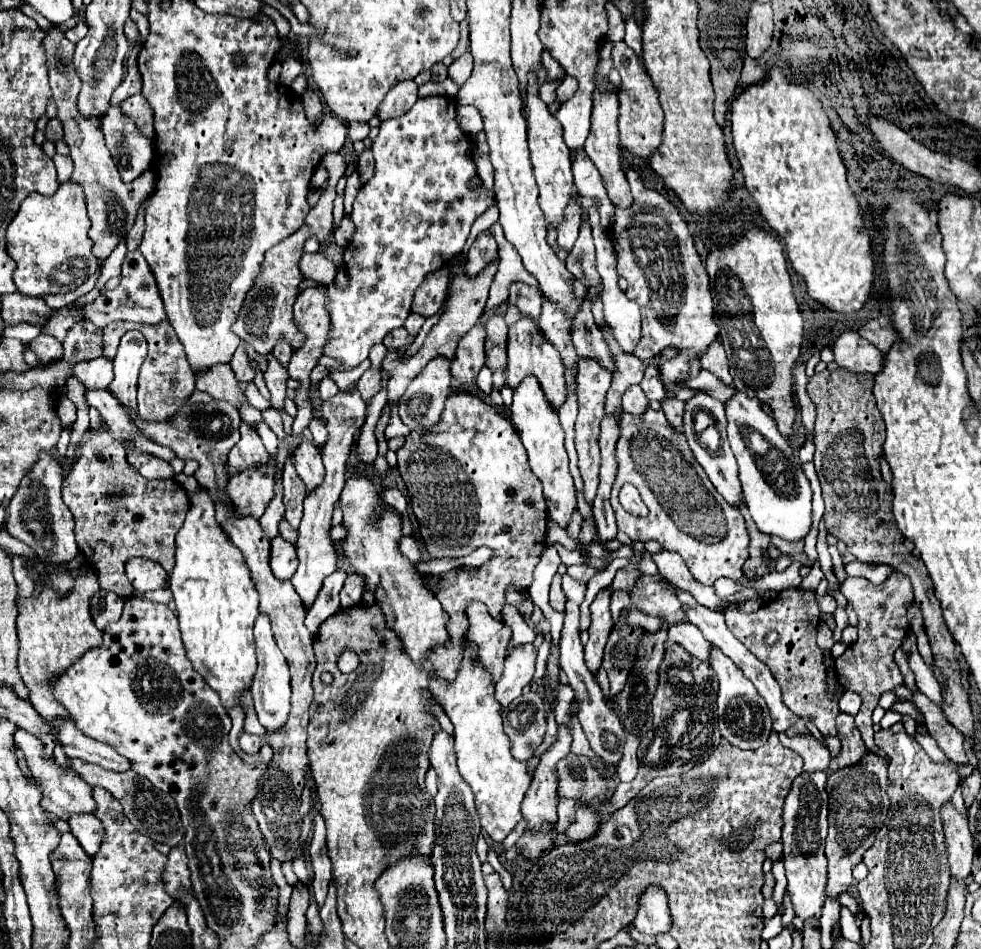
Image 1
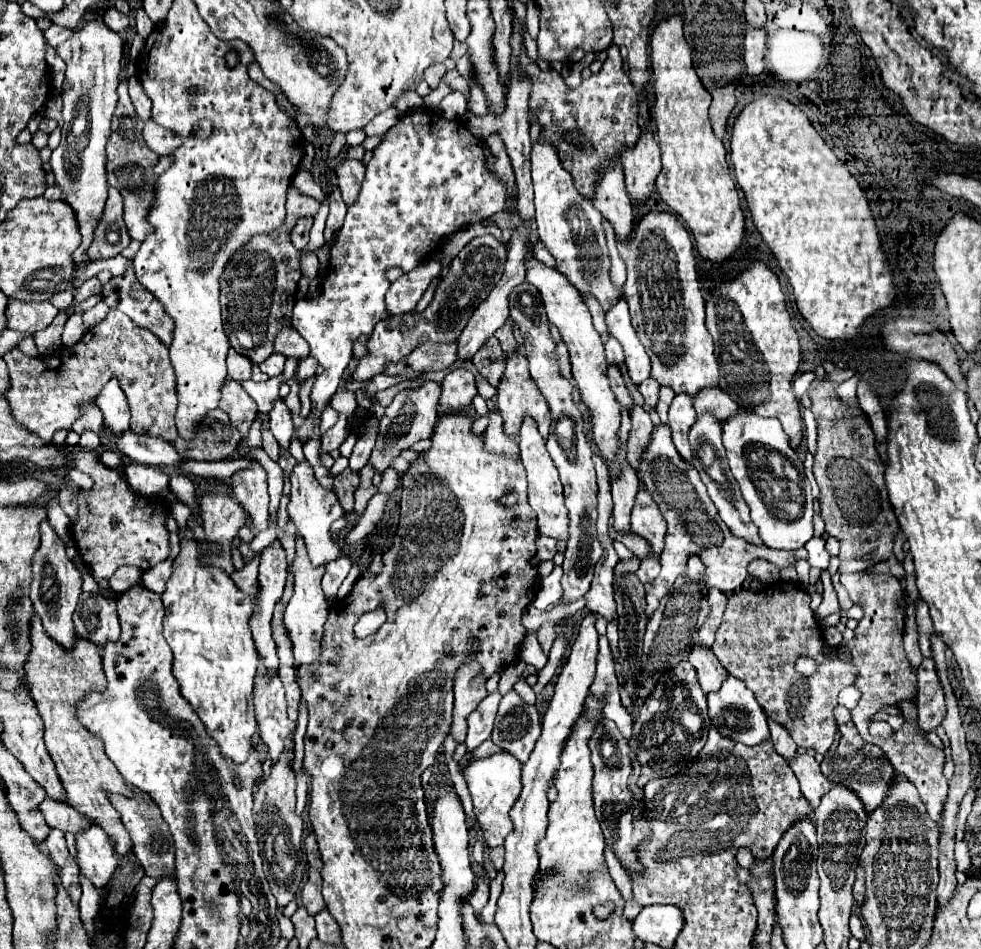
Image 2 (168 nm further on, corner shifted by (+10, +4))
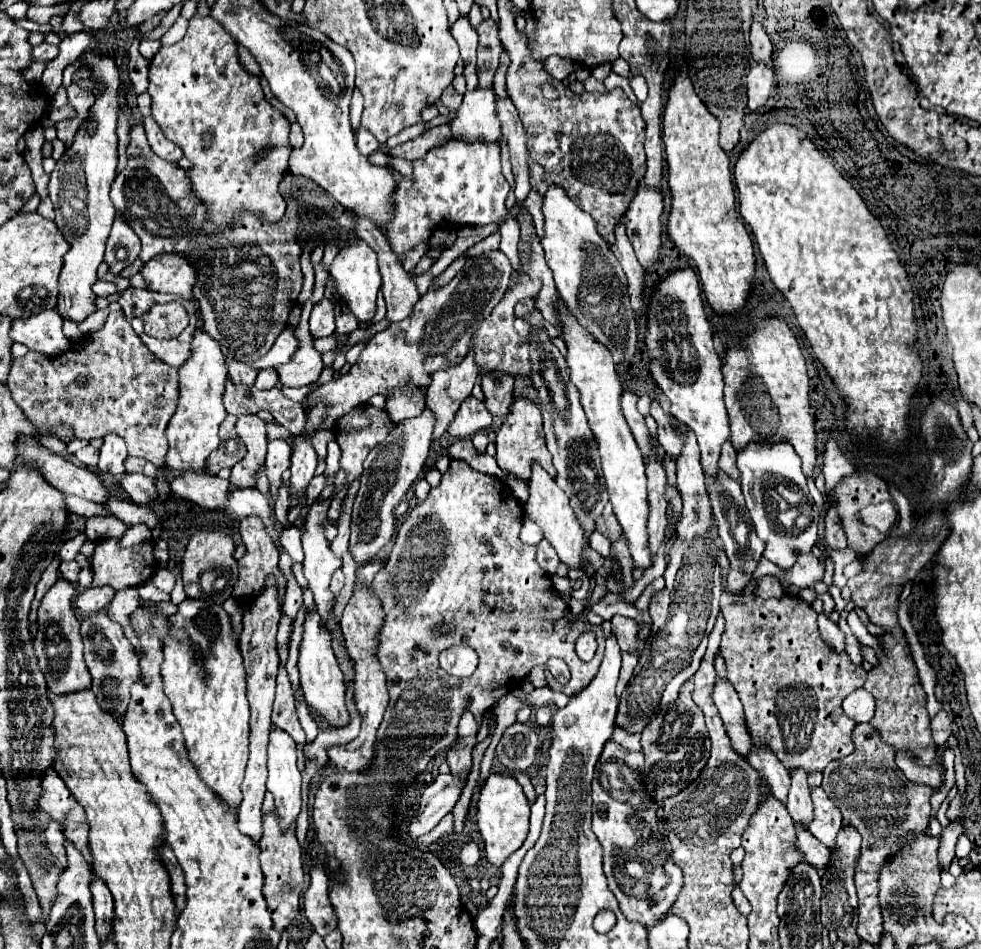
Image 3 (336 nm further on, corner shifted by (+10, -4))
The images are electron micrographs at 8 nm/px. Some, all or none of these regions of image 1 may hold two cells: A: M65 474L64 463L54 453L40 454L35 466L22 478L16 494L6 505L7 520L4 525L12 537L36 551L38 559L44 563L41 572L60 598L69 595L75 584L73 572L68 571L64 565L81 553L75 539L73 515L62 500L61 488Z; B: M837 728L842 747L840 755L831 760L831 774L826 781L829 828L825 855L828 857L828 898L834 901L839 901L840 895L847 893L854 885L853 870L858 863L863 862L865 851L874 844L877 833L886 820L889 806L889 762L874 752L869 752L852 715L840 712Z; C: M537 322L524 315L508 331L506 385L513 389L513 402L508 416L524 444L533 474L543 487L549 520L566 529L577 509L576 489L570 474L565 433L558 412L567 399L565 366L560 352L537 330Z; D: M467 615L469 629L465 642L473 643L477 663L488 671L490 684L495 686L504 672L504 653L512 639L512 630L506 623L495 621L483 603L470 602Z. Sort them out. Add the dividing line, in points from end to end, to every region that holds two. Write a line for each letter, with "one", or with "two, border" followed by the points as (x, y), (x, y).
A: one
B: two, border (868, 751), (856, 764), (831, 772)
C: two, border (513, 390), (527, 376), (531, 375), (539, 384), (548, 404), (556, 411)
D: one

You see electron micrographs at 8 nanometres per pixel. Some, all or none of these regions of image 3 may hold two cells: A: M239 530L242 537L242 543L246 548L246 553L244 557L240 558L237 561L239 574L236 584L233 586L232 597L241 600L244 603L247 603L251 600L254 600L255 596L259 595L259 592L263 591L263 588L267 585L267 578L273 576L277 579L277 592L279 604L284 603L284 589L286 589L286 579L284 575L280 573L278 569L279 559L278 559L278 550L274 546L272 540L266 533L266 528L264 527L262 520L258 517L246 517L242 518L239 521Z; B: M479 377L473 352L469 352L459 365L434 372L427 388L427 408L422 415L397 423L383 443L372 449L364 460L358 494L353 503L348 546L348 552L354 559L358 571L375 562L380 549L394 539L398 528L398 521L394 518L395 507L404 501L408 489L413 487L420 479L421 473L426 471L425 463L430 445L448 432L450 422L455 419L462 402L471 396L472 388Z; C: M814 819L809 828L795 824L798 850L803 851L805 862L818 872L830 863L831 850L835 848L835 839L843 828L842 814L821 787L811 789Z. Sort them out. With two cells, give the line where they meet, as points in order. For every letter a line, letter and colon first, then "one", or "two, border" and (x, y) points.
A: one
B: two, border (427, 408), (434, 417), (431, 435), (433, 440)
C: two, border (808, 828), (818, 839), (830, 850)

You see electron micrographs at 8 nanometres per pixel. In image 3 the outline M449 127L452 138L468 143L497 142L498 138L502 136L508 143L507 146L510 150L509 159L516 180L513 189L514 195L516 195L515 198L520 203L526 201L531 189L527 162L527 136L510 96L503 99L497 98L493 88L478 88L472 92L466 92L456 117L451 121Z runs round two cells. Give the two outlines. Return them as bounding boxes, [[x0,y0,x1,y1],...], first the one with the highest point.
[[449,88,501,143],[496,96,531,203]]

